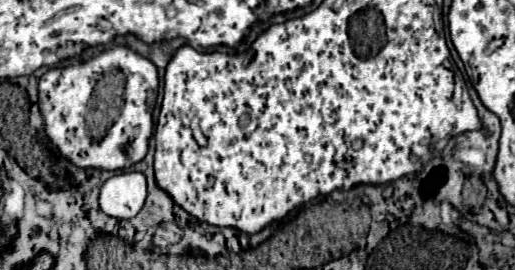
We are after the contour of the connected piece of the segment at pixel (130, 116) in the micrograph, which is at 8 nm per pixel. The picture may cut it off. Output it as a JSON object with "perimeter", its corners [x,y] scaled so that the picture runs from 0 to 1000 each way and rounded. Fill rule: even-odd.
{"perimeter":[[[247,170],[212,178],[169,230],[130,252],[99,252],[76,296],[76,400],[87,444],[87,489],[99,526],[115,548],[115,563],[138,593],[153,622],[196,622],[196,630],[235,630],[274,600],[285,570],[289,511],[299,496],[297,400],[305,363],[309,289],[305,252],[297,230],[266,200]],[[216,252],[235,259],[247,281],[243,319],[243,393],[219,452],[219,481],[196,511],[196,526],[181,526],[165,496],[165,407],[181,341],[181,319],[196,289],[196,274],[212,267]]]}

